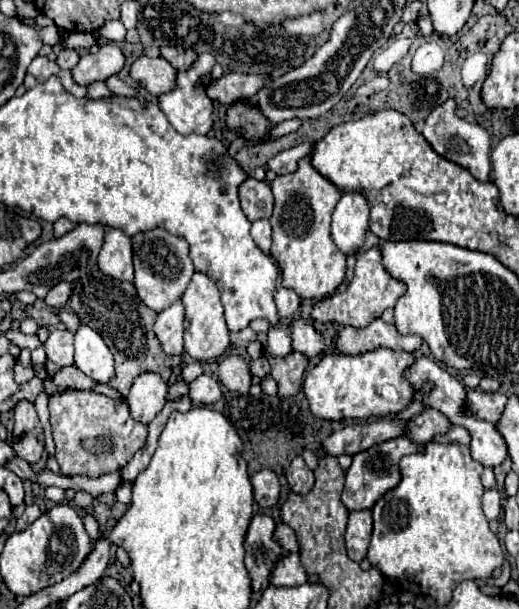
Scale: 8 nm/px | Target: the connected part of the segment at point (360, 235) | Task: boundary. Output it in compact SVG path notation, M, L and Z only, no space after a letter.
M344 192L332 214L332 238L344 252L356 252L364 244L368 230L370 208L364 196L356 192Z

